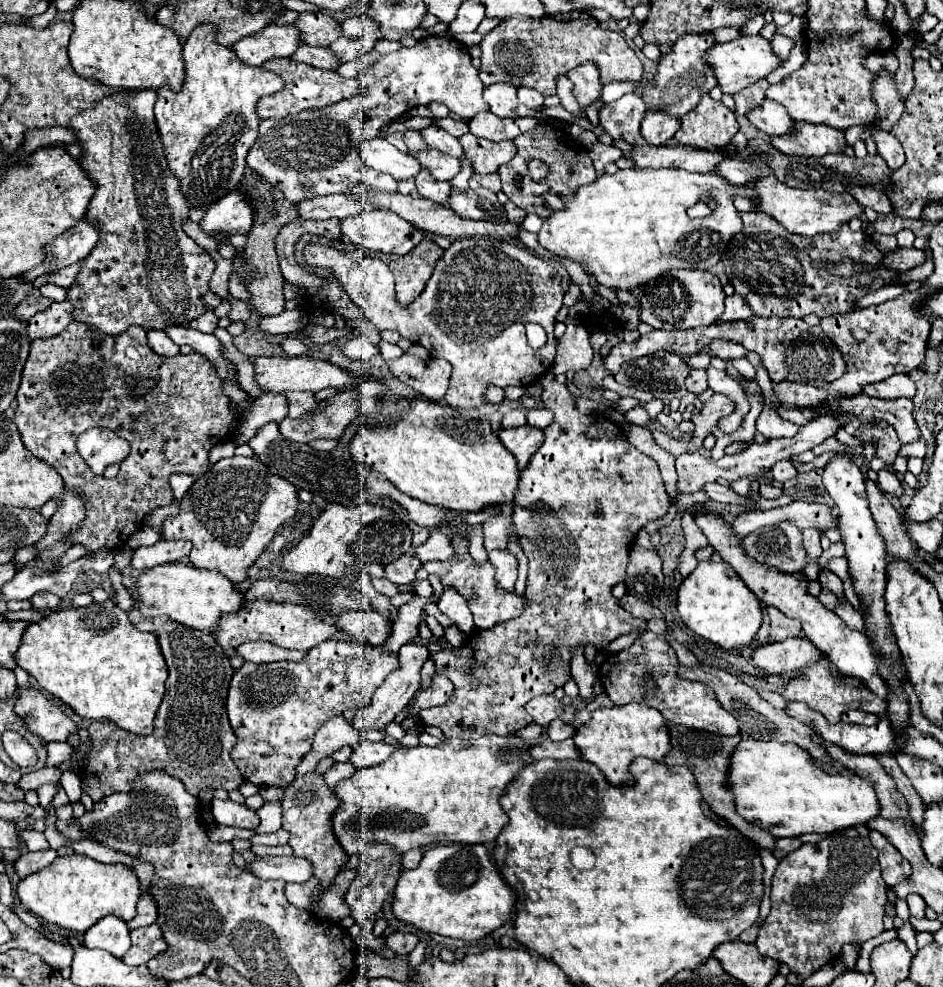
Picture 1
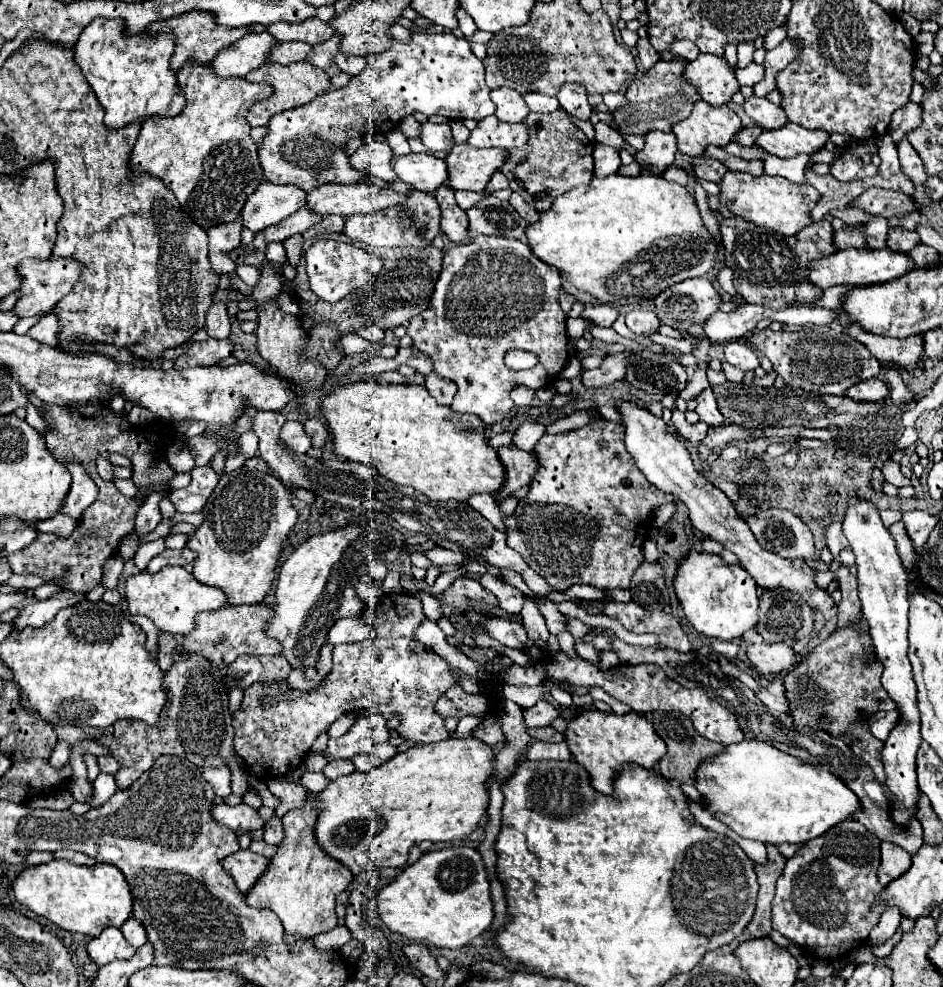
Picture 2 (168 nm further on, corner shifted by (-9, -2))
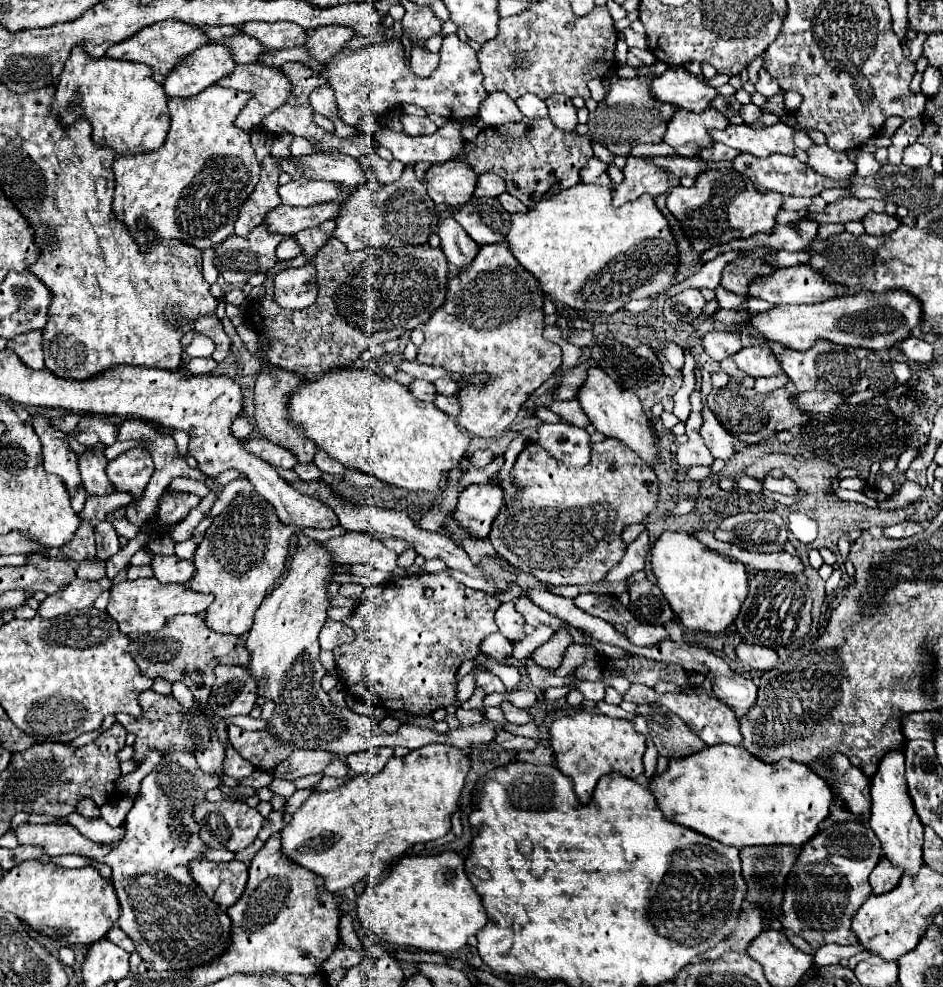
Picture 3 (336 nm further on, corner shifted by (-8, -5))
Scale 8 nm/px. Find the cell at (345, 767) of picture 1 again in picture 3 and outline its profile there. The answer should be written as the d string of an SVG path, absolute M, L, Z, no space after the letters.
M339 761L339 763L331 763L329 767L325 767L323 775L329 775L329 777L335 777L335 779L341 779L341 777L347 777L349 775L349 767Z

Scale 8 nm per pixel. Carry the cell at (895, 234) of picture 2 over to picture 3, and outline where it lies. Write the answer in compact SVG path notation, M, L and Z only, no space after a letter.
M873 213L863 219L863 225L869 235L879 237L879 235L889 235L891 231L895 231L899 227L899 219L887 213Z

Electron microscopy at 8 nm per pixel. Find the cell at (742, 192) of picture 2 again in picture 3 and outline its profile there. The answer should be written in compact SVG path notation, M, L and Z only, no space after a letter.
M719 169L701 175L689 189L681 185L675 187L667 197L667 209L681 221L693 247L697 251L707 251L733 239L745 239L755 233L773 233L783 199L783 195L773 191L757 191L751 179L733 169Z

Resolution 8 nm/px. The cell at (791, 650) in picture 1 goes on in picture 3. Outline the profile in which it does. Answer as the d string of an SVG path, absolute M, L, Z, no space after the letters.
M741 643L735 649L739 661L751 669L759 669L759 671L769 671L779 663L779 655L769 649L769 647L761 647L761 645L747 645Z

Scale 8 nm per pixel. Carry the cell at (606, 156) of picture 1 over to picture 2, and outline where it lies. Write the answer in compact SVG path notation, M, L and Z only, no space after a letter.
M596 144L592 156L594 156L594 176L596 178L606 178L610 174L616 174L622 164L618 150L604 146L604 144Z

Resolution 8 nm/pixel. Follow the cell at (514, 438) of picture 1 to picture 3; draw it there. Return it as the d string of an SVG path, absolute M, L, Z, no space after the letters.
M471 483L461 495L453 519L461 523L477 539L485 539L491 531L491 523L505 505L505 493L499 483Z

